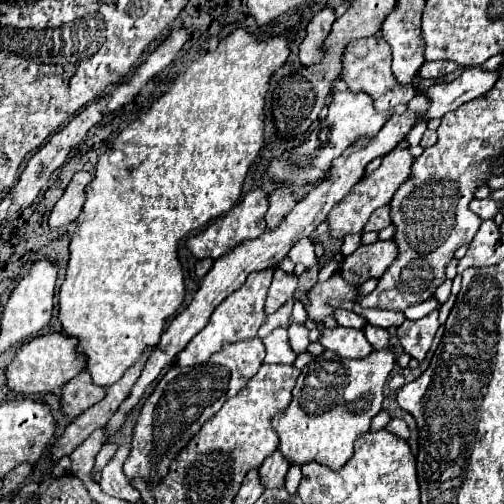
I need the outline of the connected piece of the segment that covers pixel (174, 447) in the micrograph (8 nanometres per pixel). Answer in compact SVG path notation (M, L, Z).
M259 337L223 343L223 349L215 353L205 365L195 365L179 369L171 367L165 377L157 383L155 391L143 403L143 409L133 427L131 451L125 459L123 471L129 479L143 477L147 487L161 481L167 475L171 461L177 457L179 449L201 429L201 425L211 419L227 401L247 385L247 381L259 371L265 357L265 347Z

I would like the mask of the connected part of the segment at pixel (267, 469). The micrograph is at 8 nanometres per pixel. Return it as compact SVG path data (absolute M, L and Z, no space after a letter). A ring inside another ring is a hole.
M279 449L275 453L271 453L263 461L263 465L259 467L265 489L281 489L285 483L285 475L287 475L289 467L291 467L291 463L287 463L287 459L279 453Z

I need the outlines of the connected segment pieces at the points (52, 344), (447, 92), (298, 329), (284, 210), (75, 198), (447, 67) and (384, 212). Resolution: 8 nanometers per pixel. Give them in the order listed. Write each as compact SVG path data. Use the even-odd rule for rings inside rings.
M50 333L39 335L29 343L21 345L15 359L5 369L5 379L7 387L15 393L43 393L61 389L83 369L85 369L85 357L77 351L77 343L71 345L64 333Z
M467 67L453 81L433 83L427 89L427 99L431 101L423 119L437 119L449 111L455 111L459 105L473 101L485 95L499 79L499 69L483 71L481 67Z
M293 317L288 328L289 344L293 351L297 354L306 351L310 341L308 339L309 330L301 324L298 324Z
M283 185L283 187L277 187L273 193L269 193L267 197L269 201L269 211L265 215L265 221L267 221L267 229L273 229L279 225L279 221L283 221L283 217L291 211L291 207L295 207L295 197L293 197L293 191Z
M79 171L73 175L65 193L61 195L61 199L51 209L51 215L49 215L49 227L51 229L67 227L79 217L81 207L85 203L85 187L91 181L93 181L93 175L87 171Z
M435 61L435 63L425 63L421 69L421 77L423 79L439 79L443 75L449 75L457 69L459 65L455 65L453 61Z
M381 207L377 209L373 215L371 215L371 221L367 221L365 229L363 231L381 231L385 227L391 225L391 215L389 215L389 209L387 207Z

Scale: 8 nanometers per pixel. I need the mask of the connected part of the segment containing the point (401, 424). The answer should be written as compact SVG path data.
M391 419L385 429L387 429L389 433L401 437L401 439L409 439L409 427L407 427L407 423L405 423L403 419Z

